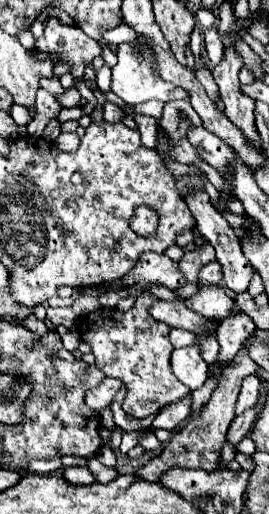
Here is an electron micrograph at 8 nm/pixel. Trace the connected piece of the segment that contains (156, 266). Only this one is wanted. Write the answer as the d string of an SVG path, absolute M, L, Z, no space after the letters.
M145 252L145 256L139 258L139 264L123 278L125 286L137 282L155 282L171 290L177 290L187 284L187 280L183 280L183 272L179 272L179 264L169 260L165 254L155 252Z

